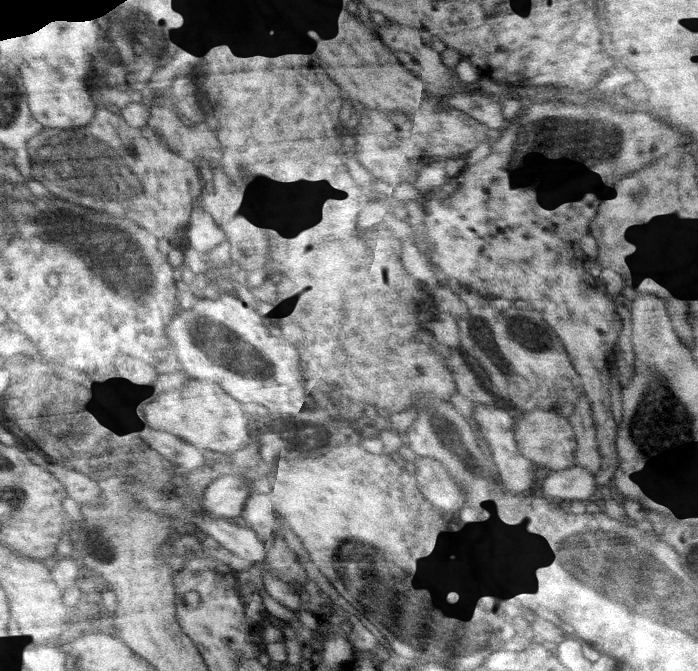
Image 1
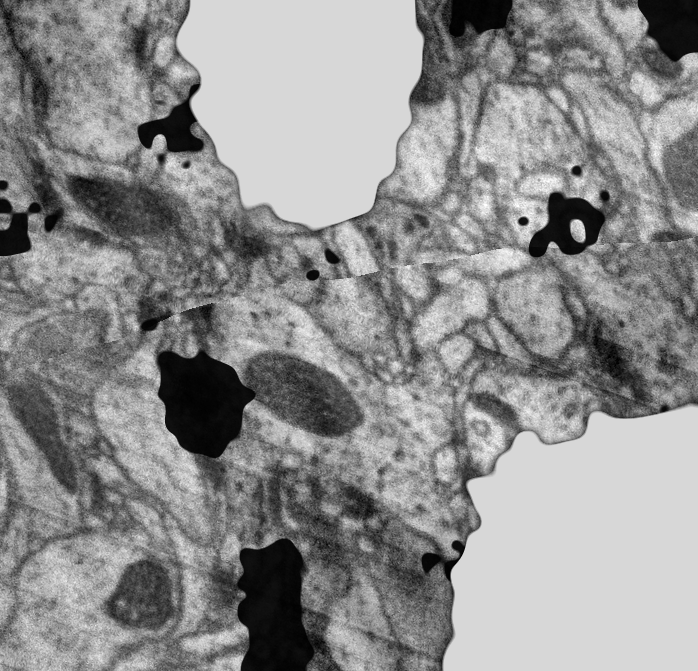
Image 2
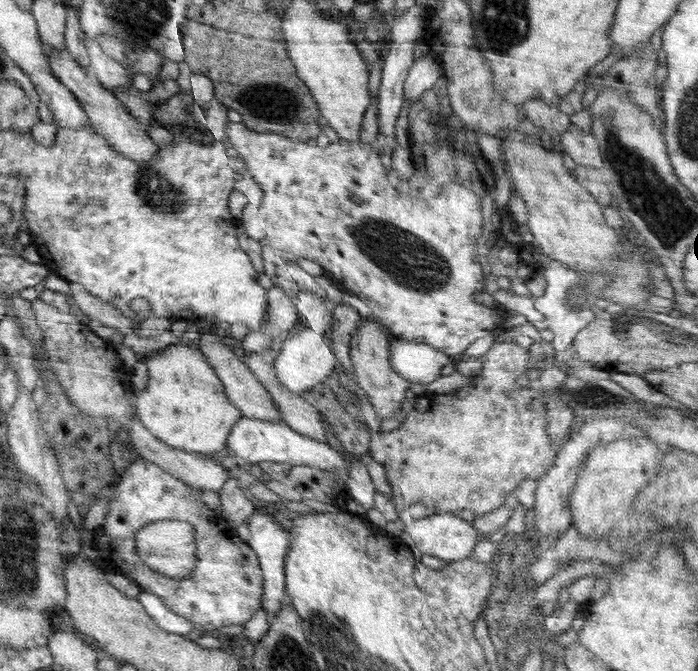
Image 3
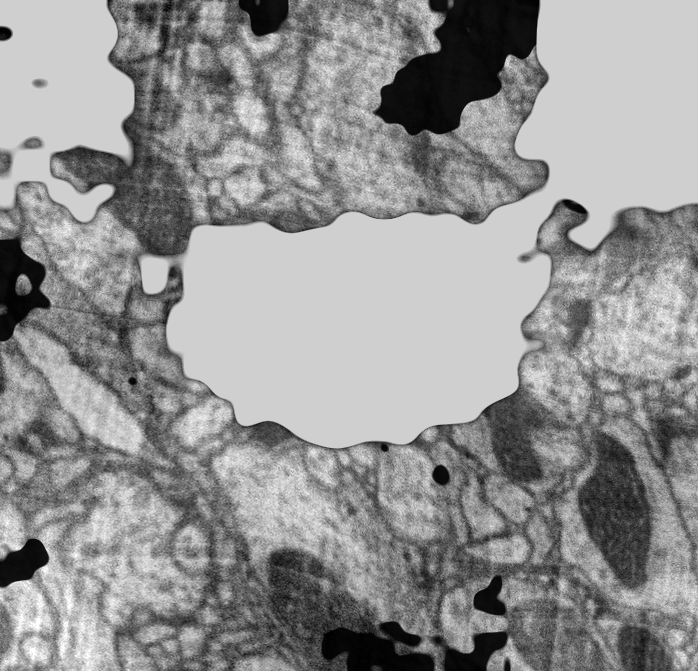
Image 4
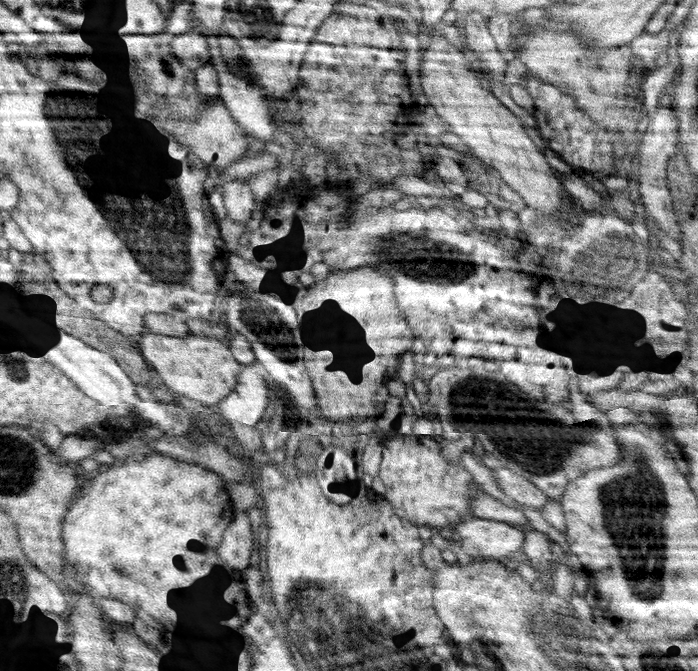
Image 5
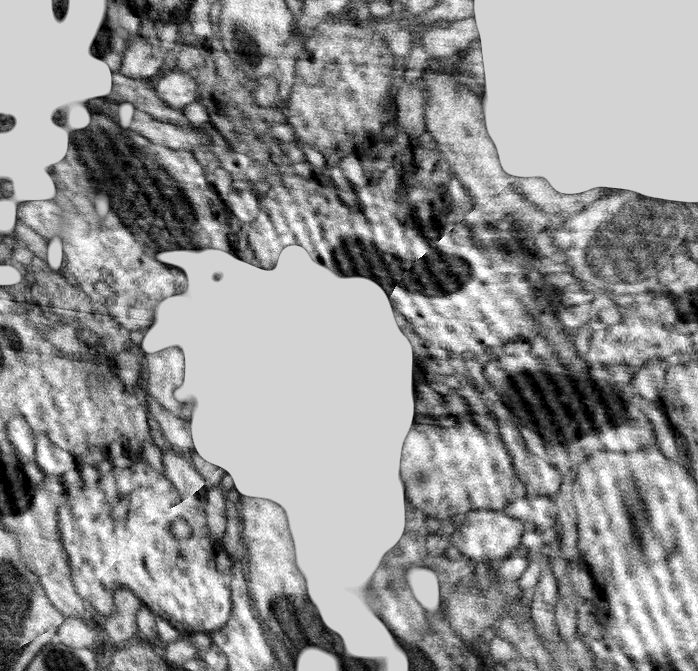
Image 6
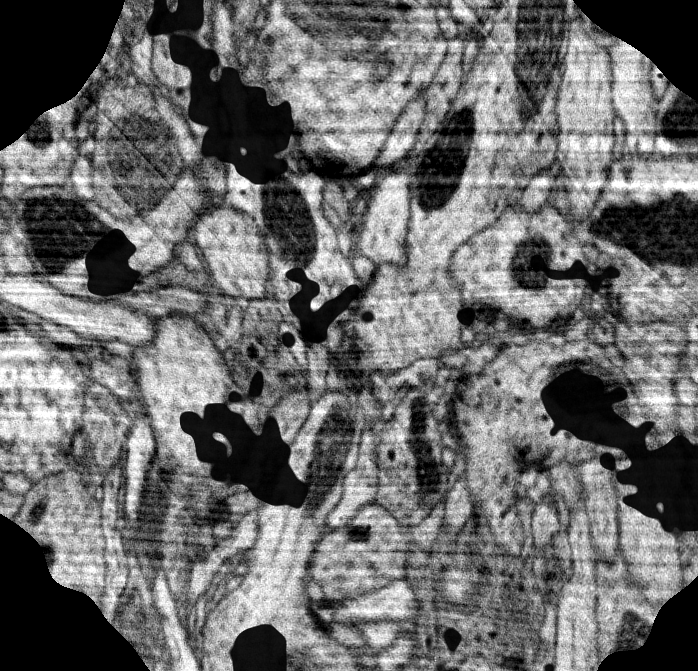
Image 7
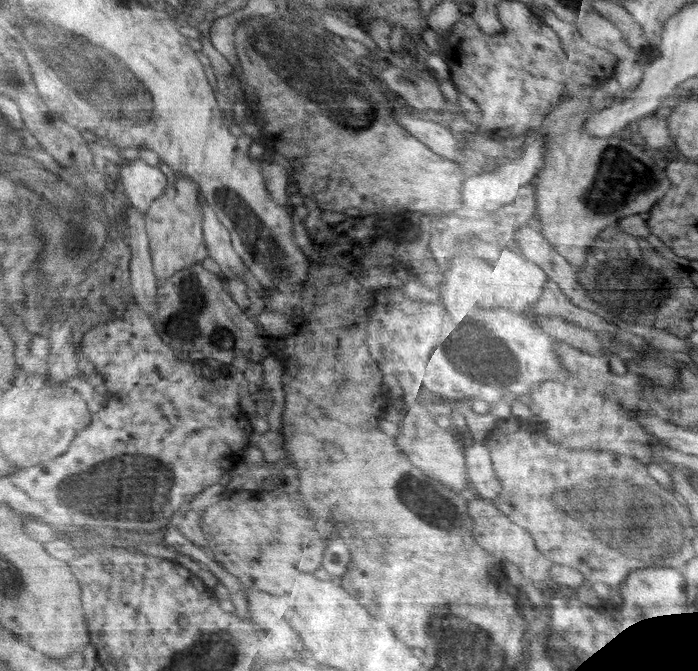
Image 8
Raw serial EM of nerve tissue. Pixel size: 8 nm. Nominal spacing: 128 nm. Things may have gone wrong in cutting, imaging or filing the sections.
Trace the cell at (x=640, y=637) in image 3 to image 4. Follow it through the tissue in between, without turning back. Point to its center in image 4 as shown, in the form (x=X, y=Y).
(x=620, y=526)

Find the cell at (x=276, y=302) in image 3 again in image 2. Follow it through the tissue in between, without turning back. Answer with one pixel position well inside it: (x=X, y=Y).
(x=452, y=352)

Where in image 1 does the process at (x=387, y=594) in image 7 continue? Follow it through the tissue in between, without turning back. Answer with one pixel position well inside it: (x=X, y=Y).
(x=576, y=483)

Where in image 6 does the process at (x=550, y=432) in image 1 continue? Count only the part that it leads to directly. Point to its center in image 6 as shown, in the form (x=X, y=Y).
(x=544, y=479)

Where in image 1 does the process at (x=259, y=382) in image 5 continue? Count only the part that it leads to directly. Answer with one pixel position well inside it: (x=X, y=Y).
(x=225, y=498)

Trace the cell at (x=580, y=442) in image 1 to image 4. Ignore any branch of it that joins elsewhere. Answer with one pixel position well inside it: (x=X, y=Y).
(x=538, y=530)

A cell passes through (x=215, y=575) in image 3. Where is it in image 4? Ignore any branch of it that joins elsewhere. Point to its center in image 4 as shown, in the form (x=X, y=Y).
(x=123, y=539)

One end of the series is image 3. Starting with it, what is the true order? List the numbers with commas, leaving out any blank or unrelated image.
3, 2, 6, 5, 4, 1, 8, 7

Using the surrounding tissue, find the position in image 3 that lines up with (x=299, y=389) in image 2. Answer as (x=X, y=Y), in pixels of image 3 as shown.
(x=408, y=268)

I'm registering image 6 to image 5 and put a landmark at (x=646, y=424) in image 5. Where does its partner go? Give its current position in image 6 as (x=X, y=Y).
(x=649, y=395)

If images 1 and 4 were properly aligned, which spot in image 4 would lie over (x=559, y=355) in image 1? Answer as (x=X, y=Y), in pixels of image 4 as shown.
(x=523, y=422)

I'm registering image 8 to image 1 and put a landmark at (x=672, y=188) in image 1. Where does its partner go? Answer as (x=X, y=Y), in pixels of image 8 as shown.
(x=10, y=449)

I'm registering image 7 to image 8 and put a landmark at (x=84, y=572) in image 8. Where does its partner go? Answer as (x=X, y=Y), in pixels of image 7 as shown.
(x=681, y=361)

